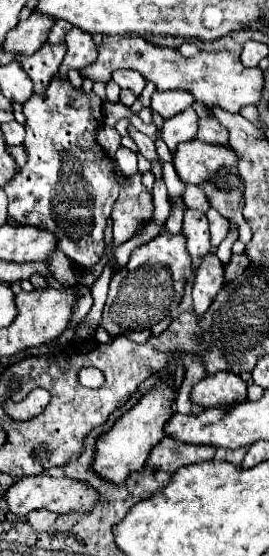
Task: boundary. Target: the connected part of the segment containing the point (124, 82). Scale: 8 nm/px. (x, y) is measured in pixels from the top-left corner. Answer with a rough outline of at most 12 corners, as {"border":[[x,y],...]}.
{"border":[[125,69],[113,73],[121,89],[131,89],[137,97],[145,79],[137,71]]}

